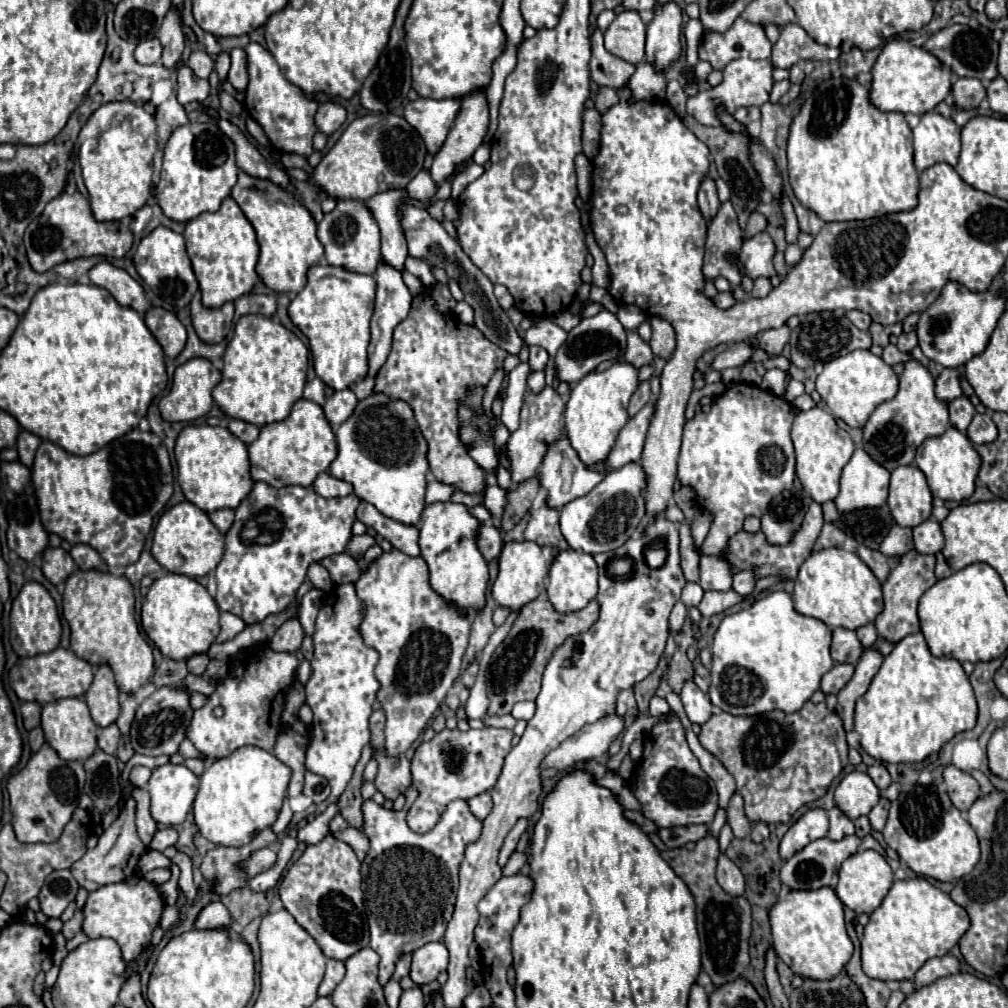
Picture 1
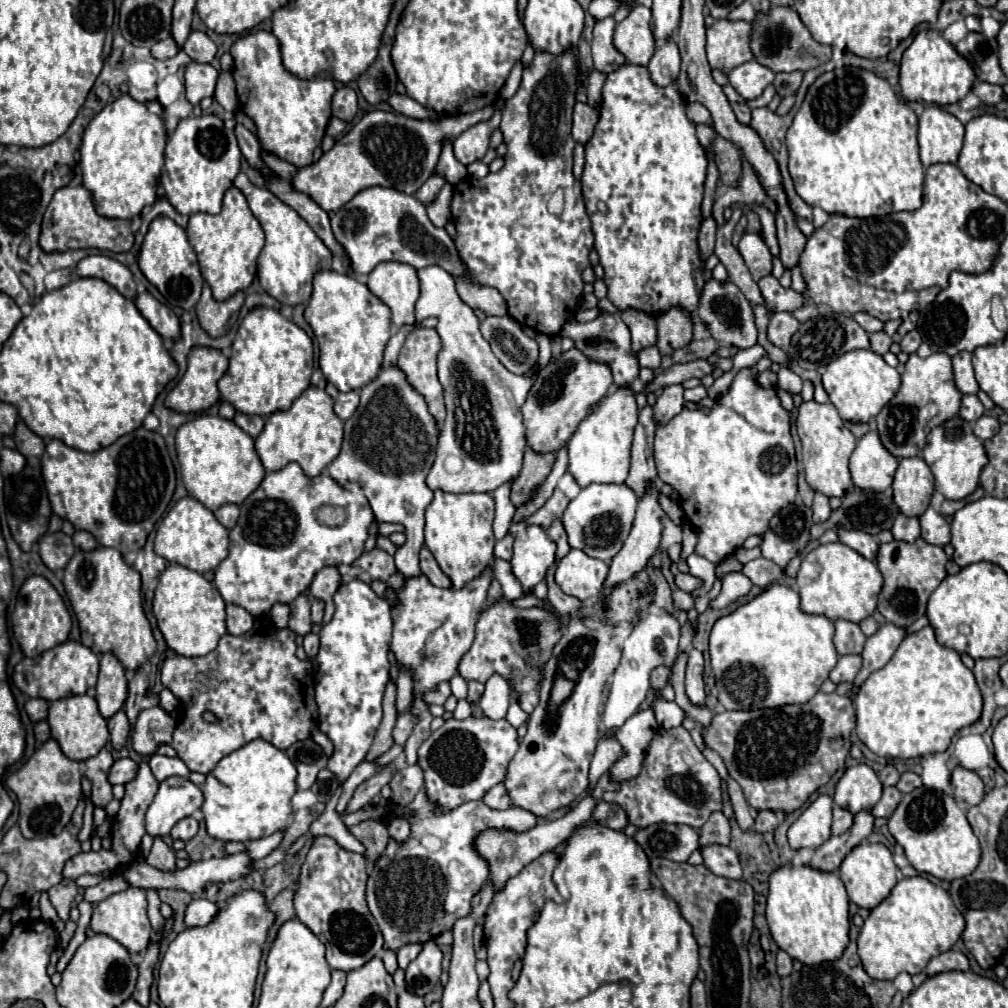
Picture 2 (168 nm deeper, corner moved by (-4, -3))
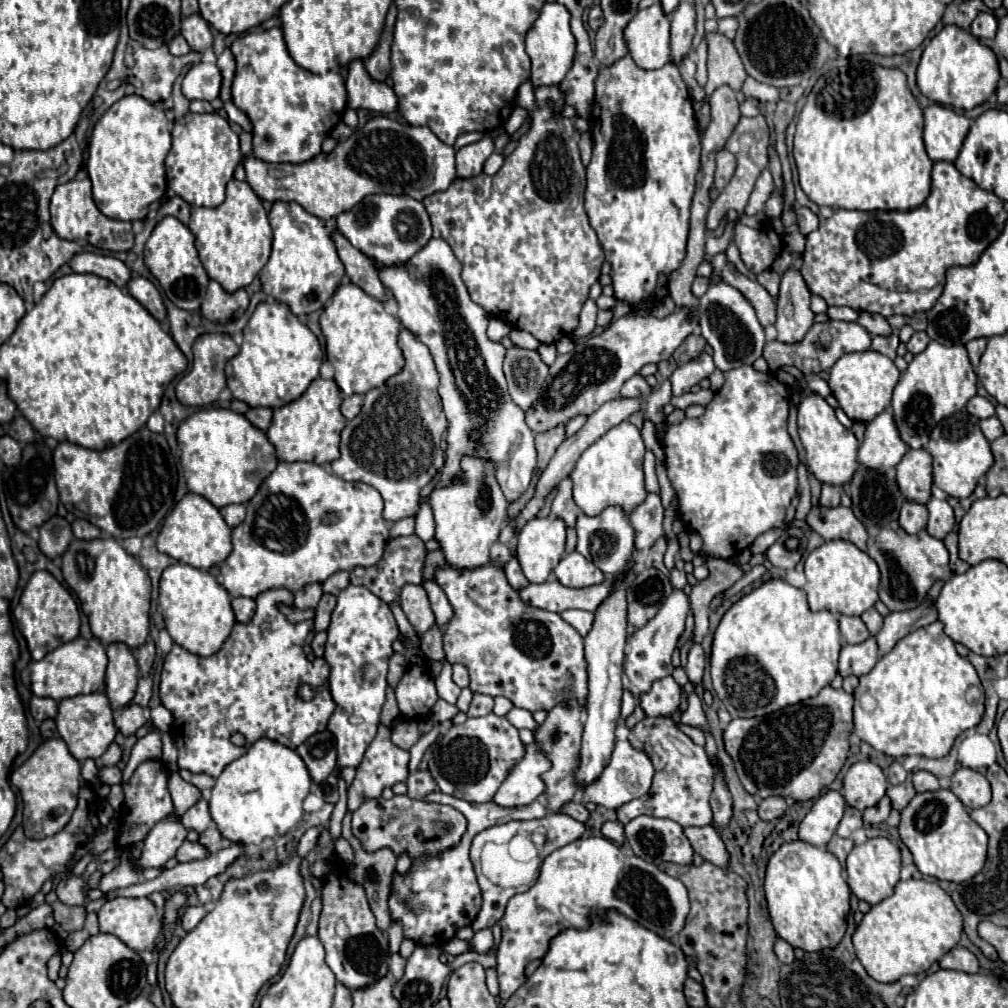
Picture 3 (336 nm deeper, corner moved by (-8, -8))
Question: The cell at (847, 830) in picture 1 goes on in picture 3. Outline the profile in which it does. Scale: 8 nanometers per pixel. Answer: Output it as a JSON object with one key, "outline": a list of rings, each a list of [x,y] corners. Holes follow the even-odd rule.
{"outline":[[[846,808],[846,812],[844,812],[844,818],[840,820],[840,824],[838,824],[838,830],[836,830],[836,834],[838,836],[842,836],[842,838],[848,838],[854,830],[858,830],[858,828],[862,828],[862,812],[858,812],[856,808]]]}

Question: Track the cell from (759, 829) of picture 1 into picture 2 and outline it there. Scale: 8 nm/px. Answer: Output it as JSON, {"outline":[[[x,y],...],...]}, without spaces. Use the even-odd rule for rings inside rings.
{"outline":[[[760,811],[758,817],[756,817],[756,823],[754,823],[754,829],[758,833],[766,833],[766,831],[774,831],[780,823],[780,815],[774,813],[774,811]]]}

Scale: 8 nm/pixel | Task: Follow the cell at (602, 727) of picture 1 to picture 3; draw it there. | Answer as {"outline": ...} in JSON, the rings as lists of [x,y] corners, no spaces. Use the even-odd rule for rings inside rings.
{"outline":[[[674,590],[668,600],[662,604],[658,614],[642,628],[634,630],[626,642],[626,662],[624,662],[624,676],[626,688],[638,700],[640,694],[650,692],[652,684],[664,676],[672,674],[672,652],[678,644],[678,638],[684,632],[684,620],[688,614],[688,596],[682,590]]]}

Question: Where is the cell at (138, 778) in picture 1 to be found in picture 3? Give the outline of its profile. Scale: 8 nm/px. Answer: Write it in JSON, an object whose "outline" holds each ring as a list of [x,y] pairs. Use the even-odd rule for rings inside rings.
{"outline":[[[112,766],[112,768],[102,768],[102,770],[98,772],[98,776],[100,776],[100,782],[102,782],[102,784],[108,784],[108,786],[112,786],[112,784],[122,784],[122,770],[116,768],[116,766]]]}

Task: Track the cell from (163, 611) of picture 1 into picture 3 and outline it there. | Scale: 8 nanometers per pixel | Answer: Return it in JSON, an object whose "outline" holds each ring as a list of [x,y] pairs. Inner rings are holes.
{"outline":[[[172,564],[162,572],[160,578],[160,608],[166,622],[166,630],[176,644],[186,648],[190,654],[208,658],[216,654],[236,624],[230,596],[224,586],[216,582],[210,572],[202,572],[188,564]]]}

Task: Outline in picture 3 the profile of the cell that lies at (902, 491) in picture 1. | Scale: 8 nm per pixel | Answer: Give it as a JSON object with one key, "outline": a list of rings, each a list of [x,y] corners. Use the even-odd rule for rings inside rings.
{"outline":[[[908,450],[898,464],[898,488],[906,500],[928,504],[932,498],[932,458],[926,450]]]}

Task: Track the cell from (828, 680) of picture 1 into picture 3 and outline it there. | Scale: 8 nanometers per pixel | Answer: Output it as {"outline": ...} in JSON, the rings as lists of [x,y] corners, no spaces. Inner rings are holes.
{"outline":[[[868,638],[862,644],[854,644],[854,646],[842,646],[840,650],[840,666],[838,666],[838,674],[842,678],[846,676],[856,676],[862,678],[866,676],[874,664],[878,662],[878,648],[876,648],[876,640]]]}

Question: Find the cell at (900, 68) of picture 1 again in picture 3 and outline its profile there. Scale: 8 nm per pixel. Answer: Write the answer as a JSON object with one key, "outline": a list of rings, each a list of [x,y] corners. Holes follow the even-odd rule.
{"outline":[[[944,26],[928,42],[916,70],[918,90],[926,98],[962,110],[972,110],[982,104],[996,90],[998,80],[1000,72],[996,68],[996,54],[988,46],[980,44],[980,40],[970,32],[956,26]]]}

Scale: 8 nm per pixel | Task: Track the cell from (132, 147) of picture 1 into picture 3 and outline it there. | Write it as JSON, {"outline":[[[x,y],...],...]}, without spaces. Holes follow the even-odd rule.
{"outline":[[[124,96],[118,100],[104,116],[96,122],[94,132],[90,136],[88,159],[85,167],[92,180],[92,194],[98,210],[112,220],[144,220],[152,202],[160,200],[166,192],[166,170],[164,158],[171,148],[172,124],[166,120],[162,110],[156,110],[142,96]]]}

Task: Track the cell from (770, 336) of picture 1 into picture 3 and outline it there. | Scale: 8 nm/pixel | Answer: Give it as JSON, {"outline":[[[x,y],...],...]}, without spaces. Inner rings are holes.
{"outline":[[[790,266],[782,274],[776,314],[774,326],[778,330],[780,342],[800,342],[812,326],[814,312],[810,310],[810,290],[798,266]]]}

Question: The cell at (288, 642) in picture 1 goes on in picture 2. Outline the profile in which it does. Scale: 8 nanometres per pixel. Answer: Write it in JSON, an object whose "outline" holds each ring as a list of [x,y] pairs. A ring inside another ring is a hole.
{"outline":[[[300,593],[292,603],[290,603],[290,623],[288,627],[296,635],[306,635],[312,629],[312,619],[310,619],[310,595]]]}

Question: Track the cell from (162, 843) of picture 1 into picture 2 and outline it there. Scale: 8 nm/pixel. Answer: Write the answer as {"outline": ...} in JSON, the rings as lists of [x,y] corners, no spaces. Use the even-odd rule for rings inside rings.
{"outline":[[[184,817],[180,819],[180,823],[176,823],[176,827],[172,829],[172,839],[182,839],[188,841],[198,833],[198,821],[194,817]]]}

